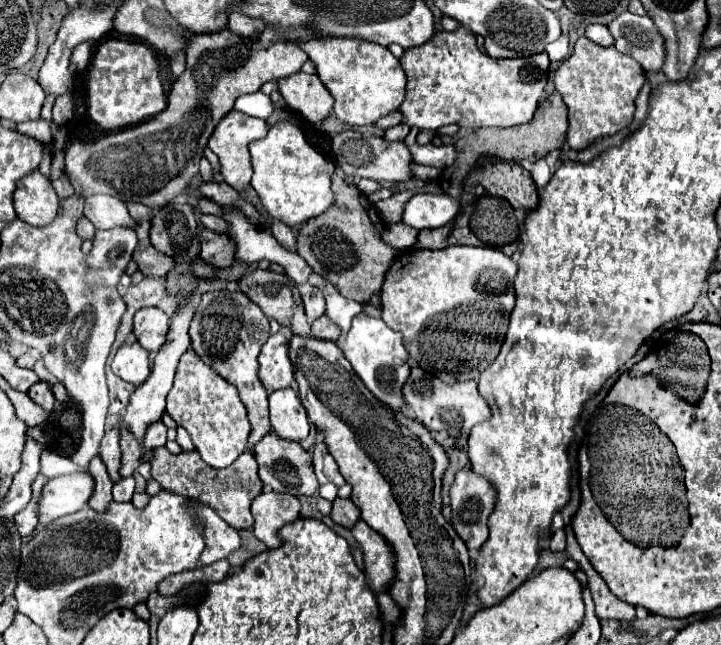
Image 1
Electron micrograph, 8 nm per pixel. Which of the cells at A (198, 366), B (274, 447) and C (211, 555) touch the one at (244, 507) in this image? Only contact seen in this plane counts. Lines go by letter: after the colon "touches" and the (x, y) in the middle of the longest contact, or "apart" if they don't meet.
A: touches (217, 467)
B: touches (257, 467)
C: touches (219, 516)

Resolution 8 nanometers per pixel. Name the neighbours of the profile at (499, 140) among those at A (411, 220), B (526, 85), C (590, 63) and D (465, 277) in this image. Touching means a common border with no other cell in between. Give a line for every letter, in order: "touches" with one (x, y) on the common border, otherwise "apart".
A: touches (451, 195)
B: touches (513, 125)
C: touches (567, 112)
D: apart

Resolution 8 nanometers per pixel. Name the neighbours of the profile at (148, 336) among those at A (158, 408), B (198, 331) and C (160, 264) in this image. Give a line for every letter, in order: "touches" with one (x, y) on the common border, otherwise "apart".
A: touches (166, 336)
B: apart
C: apart

